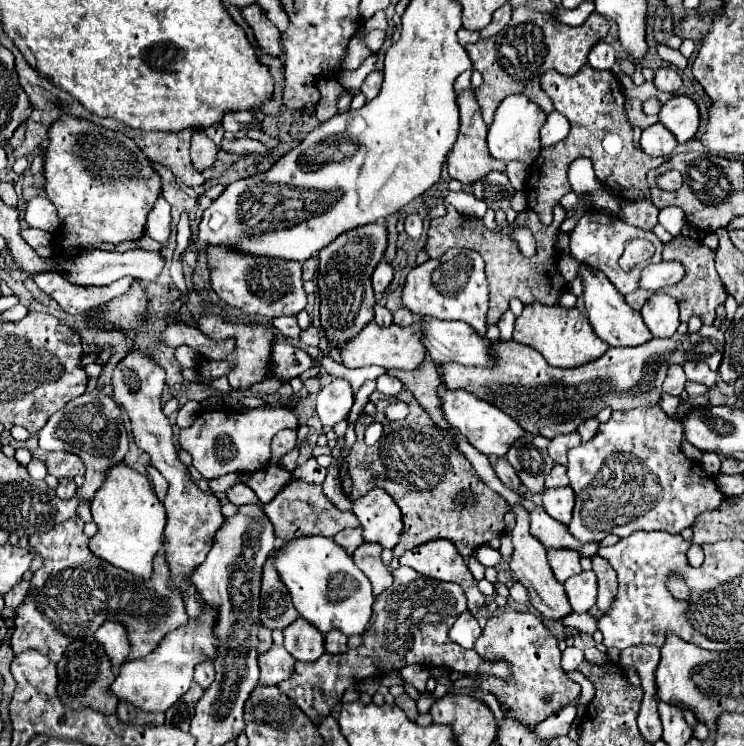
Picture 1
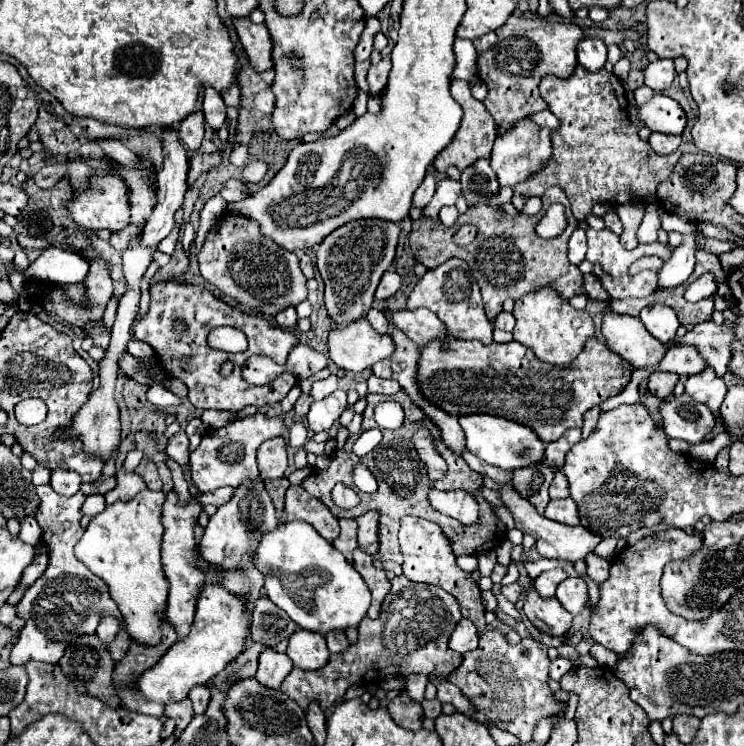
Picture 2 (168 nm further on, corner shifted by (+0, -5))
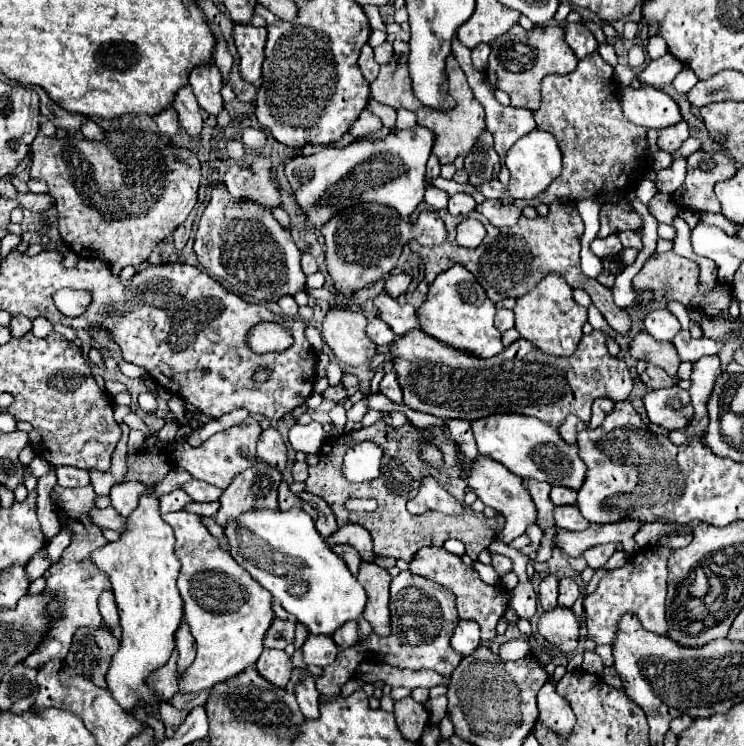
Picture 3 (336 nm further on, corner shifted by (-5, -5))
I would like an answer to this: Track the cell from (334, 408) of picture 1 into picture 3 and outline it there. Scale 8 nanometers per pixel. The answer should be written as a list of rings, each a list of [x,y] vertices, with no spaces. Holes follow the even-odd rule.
[[[312,421],[310,425],[300,425],[296,423],[290,433],[288,439],[292,443],[292,447],[296,451],[304,451],[304,453],[318,453],[322,443],[324,443],[324,431],[322,425]]]

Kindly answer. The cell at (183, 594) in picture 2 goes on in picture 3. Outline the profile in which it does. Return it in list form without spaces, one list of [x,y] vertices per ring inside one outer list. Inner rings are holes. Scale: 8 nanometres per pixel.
[[[182,621],[176,631],[176,651],[178,651],[178,671],[184,671],[194,661],[194,653],[196,653],[194,637],[186,621]]]

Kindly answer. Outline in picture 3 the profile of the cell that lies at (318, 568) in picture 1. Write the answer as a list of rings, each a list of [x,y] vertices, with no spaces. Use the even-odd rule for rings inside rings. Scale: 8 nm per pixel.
[[[302,509],[290,511],[246,511],[236,521],[224,527],[230,539],[230,555],[266,589],[282,607],[314,635],[332,635],[346,621],[356,621],[368,601],[364,587],[356,581],[350,569],[342,563],[342,557],[334,555],[330,545],[318,535],[312,517]]]

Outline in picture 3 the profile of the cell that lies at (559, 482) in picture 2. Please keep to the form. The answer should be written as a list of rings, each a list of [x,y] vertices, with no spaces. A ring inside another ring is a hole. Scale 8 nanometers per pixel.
[[[552,487],[550,499],[554,505],[572,505],[576,503],[576,491],[570,491],[568,487]]]

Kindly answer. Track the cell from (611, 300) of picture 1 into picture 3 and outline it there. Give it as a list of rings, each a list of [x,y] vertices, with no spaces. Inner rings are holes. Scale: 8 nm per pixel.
[[[640,331],[630,341],[630,355],[636,361],[654,363],[656,367],[662,367],[668,375],[676,377],[680,359],[678,359],[676,347],[672,343],[656,341],[652,335],[646,335],[646,331]]]

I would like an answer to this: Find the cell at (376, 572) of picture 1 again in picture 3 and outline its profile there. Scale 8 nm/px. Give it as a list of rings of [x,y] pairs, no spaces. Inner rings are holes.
[[[360,563],[360,573],[358,573],[360,585],[368,593],[368,603],[364,609],[364,619],[370,621],[372,629],[378,635],[388,635],[390,633],[390,611],[388,611],[388,589],[392,583],[392,575],[378,567],[376,563]]]

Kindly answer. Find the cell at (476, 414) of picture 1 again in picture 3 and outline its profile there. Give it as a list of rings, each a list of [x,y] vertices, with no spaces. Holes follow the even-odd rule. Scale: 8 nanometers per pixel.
[[[514,413],[490,415],[474,421],[472,431],[480,455],[490,455],[490,459],[498,459],[498,463],[502,463],[522,479],[534,477],[538,481],[548,481],[550,485],[562,485],[570,489],[580,489],[584,483],[586,467],[578,457],[578,447],[566,445],[560,433],[540,419]]]

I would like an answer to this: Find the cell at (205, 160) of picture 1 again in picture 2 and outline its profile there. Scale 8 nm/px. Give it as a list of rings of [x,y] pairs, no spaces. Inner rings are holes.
[[[195,111],[195,113],[187,115],[179,123],[179,137],[181,137],[183,145],[191,151],[199,149],[199,145],[203,141],[203,131],[205,131],[205,119],[203,119],[201,111]]]

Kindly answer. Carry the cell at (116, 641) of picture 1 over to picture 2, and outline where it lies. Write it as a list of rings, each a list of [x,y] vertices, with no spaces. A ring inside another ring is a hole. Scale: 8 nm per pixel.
[[[103,617],[101,623],[99,623],[99,627],[97,627],[97,637],[103,643],[109,643],[109,641],[115,639],[117,631],[119,631],[119,621],[113,619],[113,617]]]

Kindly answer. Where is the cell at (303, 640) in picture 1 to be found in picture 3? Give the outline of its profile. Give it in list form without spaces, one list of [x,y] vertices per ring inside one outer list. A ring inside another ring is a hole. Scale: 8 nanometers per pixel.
[[[308,635],[300,651],[306,665],[318,665],[318,667],[328,667],[330,663],[334,663],[338,655],[336,643],[332,641],[332,637],[326,635]]]

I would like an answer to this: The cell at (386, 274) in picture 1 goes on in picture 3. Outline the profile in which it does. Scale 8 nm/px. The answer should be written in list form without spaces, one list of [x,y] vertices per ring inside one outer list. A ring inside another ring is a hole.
[[[396,273],[396,275],[388,275],[386,277],[386,285],[384,285],[384,291],[390,295],[390,297],[400,297],[406,293],[408,285],[410,285],[410,275],[406,273]]]

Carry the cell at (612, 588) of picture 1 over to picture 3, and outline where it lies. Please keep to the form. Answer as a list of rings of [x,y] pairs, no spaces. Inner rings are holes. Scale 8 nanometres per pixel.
[[[606,543],[606,545],[596,545],[596,547],[588,549],[584,553],[584,557],[586,557],[586,561],[588,561],[588,565],[592,569],[600,569],[600,567],[604,567],[608,563],[608,559],[610,559],[610,555],[614,551],[616,551],[616,545],[614,543]]]

